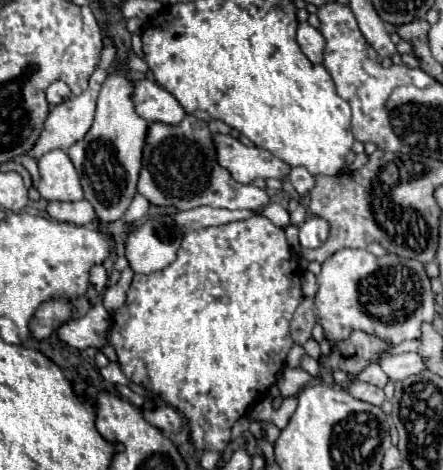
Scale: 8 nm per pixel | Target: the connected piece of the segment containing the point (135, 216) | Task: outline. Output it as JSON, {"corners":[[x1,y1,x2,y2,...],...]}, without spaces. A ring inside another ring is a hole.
{"corners":[[136,194,134,200,132,200,132,204,130,204,130,208,128,208,126,214,124,214,124,220,130,222,130,224,132,224,132,222,140,222,142,218,146,218,148,208,150,208,150,202,148,202,144,196]]}

